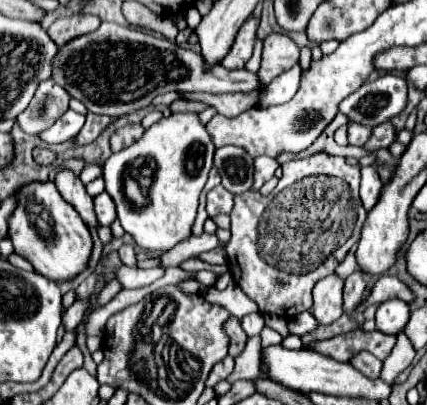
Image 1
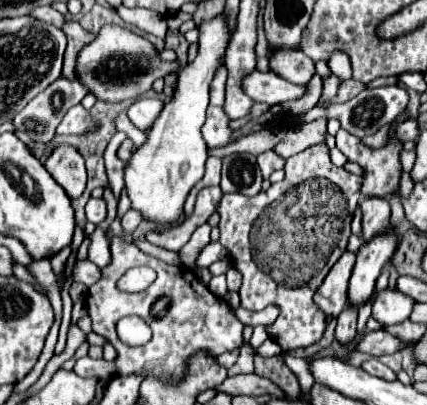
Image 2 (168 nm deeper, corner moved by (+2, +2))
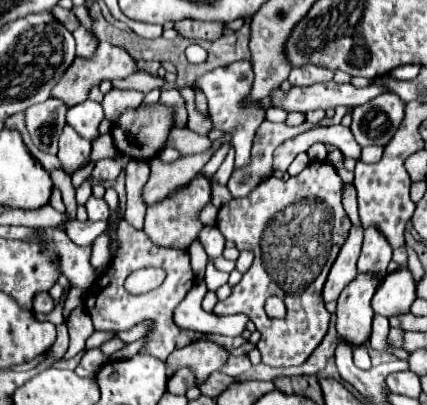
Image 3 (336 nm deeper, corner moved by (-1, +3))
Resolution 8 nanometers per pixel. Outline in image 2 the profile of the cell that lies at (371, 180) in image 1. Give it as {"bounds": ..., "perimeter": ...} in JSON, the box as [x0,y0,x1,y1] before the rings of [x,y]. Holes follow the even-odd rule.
{"bounds":[361,199,389,241],"perimeter":[[[365,199],[361,201],[363,209],[363,241],[387,233],[389,229],[389,203],[387,199]]]}

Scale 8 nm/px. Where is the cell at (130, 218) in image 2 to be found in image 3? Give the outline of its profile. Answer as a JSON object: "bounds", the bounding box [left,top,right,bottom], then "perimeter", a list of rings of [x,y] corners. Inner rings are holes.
{"bounds":[142,134,230,206],"perimeter":[[[226,134],[222,140],[214,142],[214,148],[210,152],[204,154],[194,154],[194,156],[180,156],[176,162],[172,164],[164,164],[158,158],[150,164],[150,180],[146,182],[144,190],[142,190],[142,200],[146,206],[152,206],[152,202],[160,202],[162,198],[166,198],[174,188],[190,182],[196,172],[210,160],[210,156],[214,154],[214,150],[222,144],[228,142],[230,134]]]}

